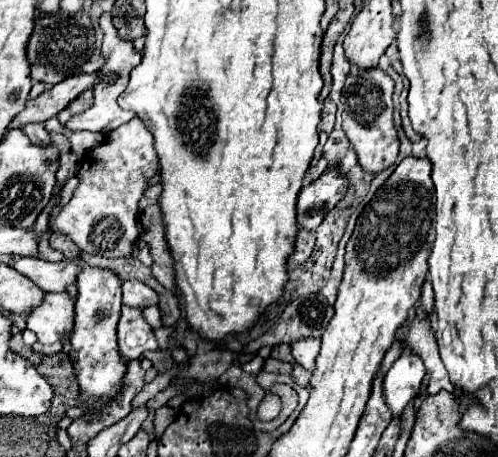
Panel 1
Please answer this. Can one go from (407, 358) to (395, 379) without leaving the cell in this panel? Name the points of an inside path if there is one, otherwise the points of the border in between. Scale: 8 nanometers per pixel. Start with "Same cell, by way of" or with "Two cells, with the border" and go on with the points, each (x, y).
Same cell, by way of (403, 369)

